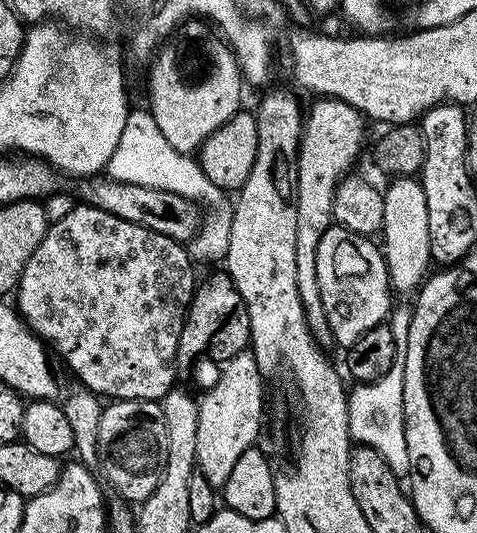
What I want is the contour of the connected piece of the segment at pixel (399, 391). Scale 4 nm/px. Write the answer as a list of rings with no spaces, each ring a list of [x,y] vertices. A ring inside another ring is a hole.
[[[395,305],[388,317],[394,340],[396,342],[395,360],[392,368],[374,382],[357,383],[347,395],[349,404],[349,432],[351,439],[361,447],[376,450],[394,474],[400,478],[407,477],[411,468],[411,459],[408,458],[407,442],[404,437],[404,410],[403,410],[403,384],[404,361],[408,352],[408,329],[411,326],[413,309],[409,306]]]

